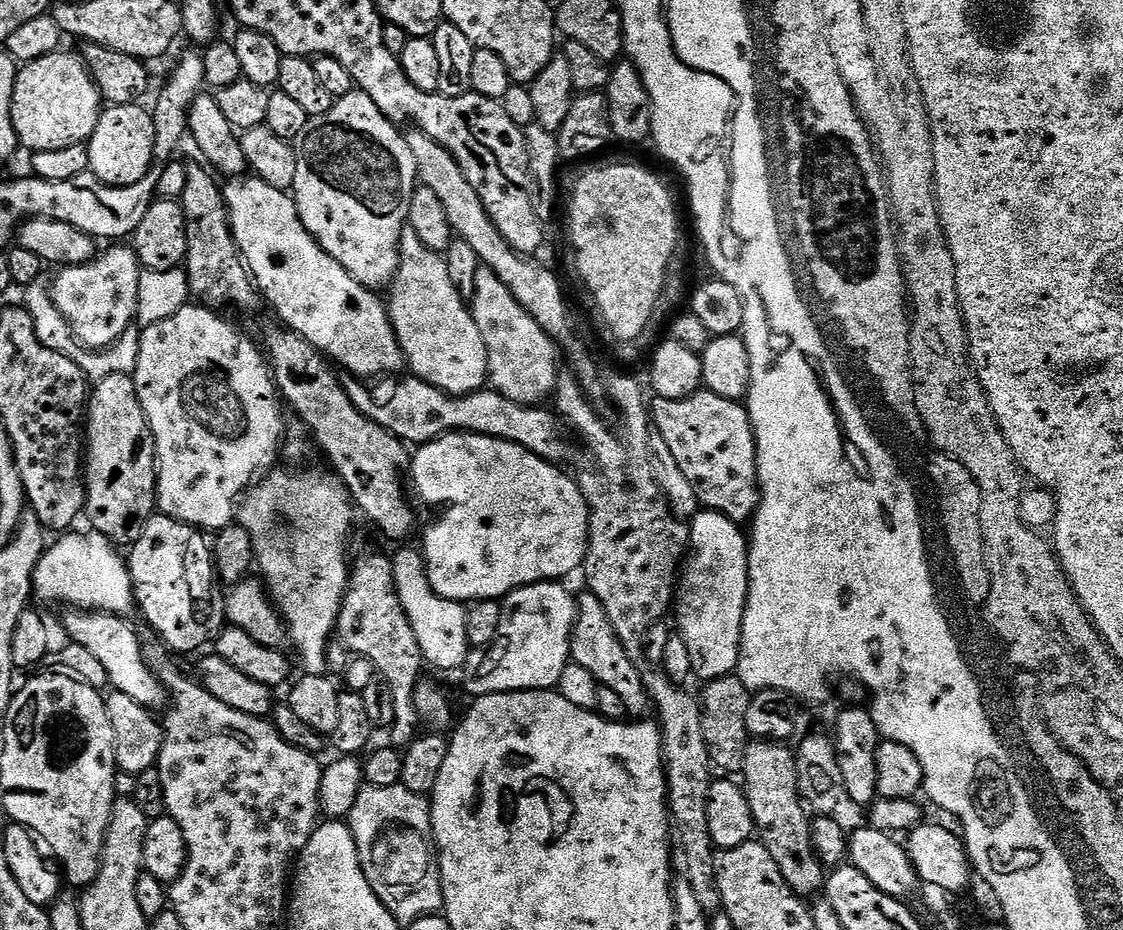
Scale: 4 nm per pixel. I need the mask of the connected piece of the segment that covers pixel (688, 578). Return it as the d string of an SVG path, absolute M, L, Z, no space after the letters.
M700 510L690 520L686 559L674 597L674 612L680 615L678 633L689 651L695 679L707 682L735 673L747 601L748 536L745 529L720 512Z

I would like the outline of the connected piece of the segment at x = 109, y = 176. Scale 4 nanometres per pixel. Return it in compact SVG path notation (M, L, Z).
M139 103L109 105L101 111L98 126L87 145L89 171L103 184L125 188L149 175L150 166L154 164L156 131L151 111L142 106Z

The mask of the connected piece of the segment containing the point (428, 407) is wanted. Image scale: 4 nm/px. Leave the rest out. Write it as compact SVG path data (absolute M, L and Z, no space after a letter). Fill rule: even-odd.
M341 371L339 377L342 390L346 390L346 398L354 402L357 410L378 426L399 436L408 446L428 444L448 432L473 432L514 442L536 456L541 456L543 460L561 462L572 452L573 437L559 415L550 410L547 412L547 407L544 406L510 402L510 398L495 390L481 390L468 396L452 396L449 392L430 386L430 382L408 374L405 375L404 384L396 388L396 400L375 400L361 377L345 371Z

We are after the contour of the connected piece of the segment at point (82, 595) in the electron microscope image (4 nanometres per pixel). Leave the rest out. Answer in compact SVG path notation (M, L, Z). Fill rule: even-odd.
M69 531L53 539L46 554L32 571L32 591L44 604L68 604L72 610L109 612L115 616L131 617L136 608L136 595L128 561L121 549L100 532ZM69 535L69 536L68 536ZM121 552L121 556L120 556Z

